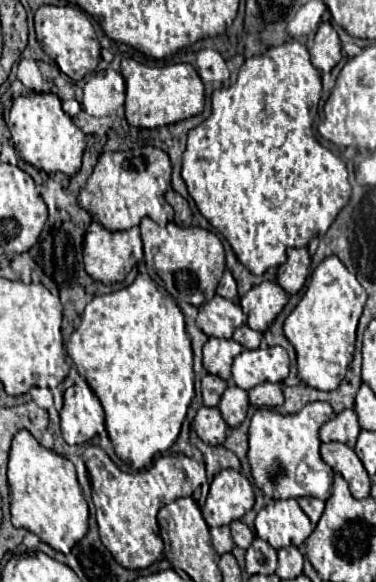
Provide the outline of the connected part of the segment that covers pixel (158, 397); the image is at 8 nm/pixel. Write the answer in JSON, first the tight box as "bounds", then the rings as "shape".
{"bounds":[66,274,194,470],"shape":[[[138,274],[130,286],[96,296],[86,306],[82,322],[70,336],[66,350],[104,406],[106,430],[116,456],[136,470],[148,468],[156,454],[166,452],[176,442],[194,398],[193,351],[184,326],[184,314],[174,298],[164,294],[148,274]]]}

